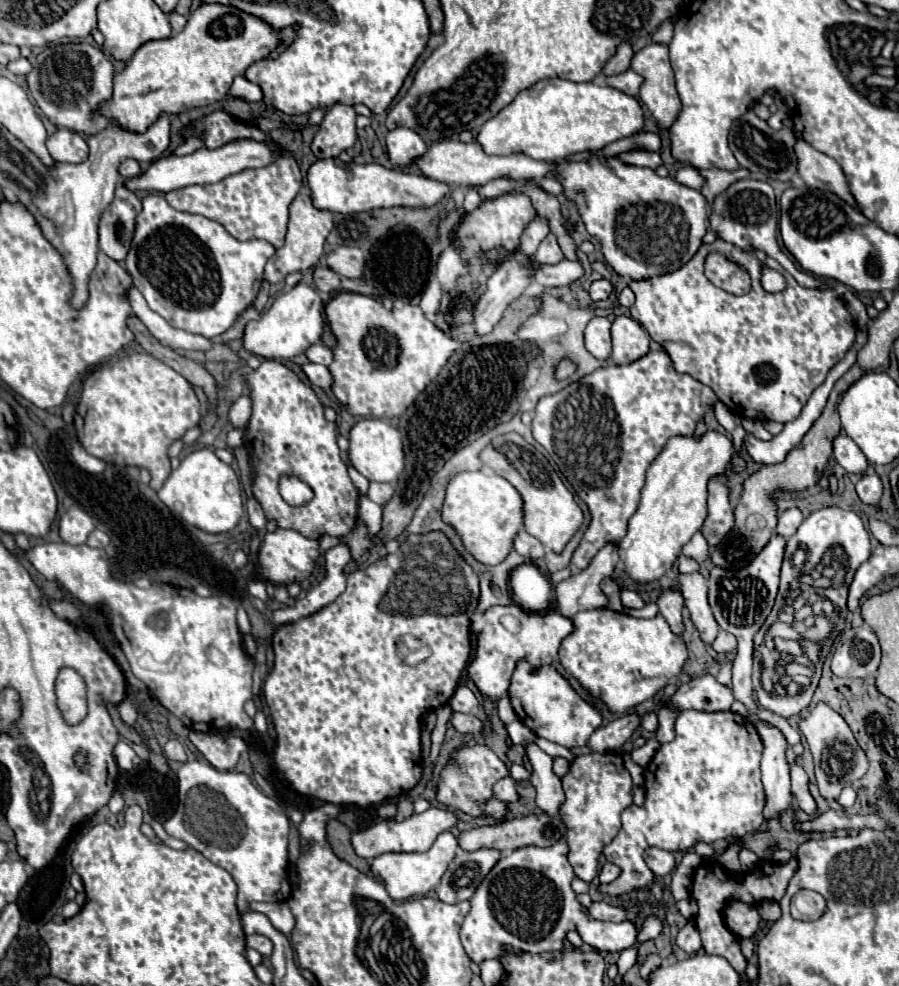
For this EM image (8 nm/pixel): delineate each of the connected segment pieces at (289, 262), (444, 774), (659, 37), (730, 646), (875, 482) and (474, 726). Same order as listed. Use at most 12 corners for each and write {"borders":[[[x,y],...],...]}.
{"borders":[[[304,187],[290,205],[286,241],[264,279],[314,267],[332,229],[332,213],[314,209]],[[488,745],[452,751],[436,783],[450,811],[484,817],[508,765]],[[664,21],[652,41],[666,45],[672,39],[672,21]],[[720,629],[714,651],[730,653],[736,649],[736,637]],[[862,475],[856,493],[866,505],[878,505],[882,481],[878,475]],[[452,711],[450,723],[460,733],[480,733],[482,721]]]}

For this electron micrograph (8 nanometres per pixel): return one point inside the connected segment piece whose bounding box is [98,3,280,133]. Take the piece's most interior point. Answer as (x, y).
(194, 68)

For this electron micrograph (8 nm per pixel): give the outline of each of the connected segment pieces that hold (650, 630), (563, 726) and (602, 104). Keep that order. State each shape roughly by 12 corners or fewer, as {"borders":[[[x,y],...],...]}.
{"borders":[[[574,615],[560,663],[612,713],[688,657],[662,615]],[[520,661],[508,693],[538,737],[584,747],[602,715],[552,665]],[[542,79],[488,119],[488,155],[538,161],[638,133],[608,85]]]}

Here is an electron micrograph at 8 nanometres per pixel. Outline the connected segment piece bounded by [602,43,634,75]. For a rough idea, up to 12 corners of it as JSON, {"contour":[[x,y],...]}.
{"contour":[[620,43],[606,63],[604,75],[618,75],[630,67],[632,43]]}

